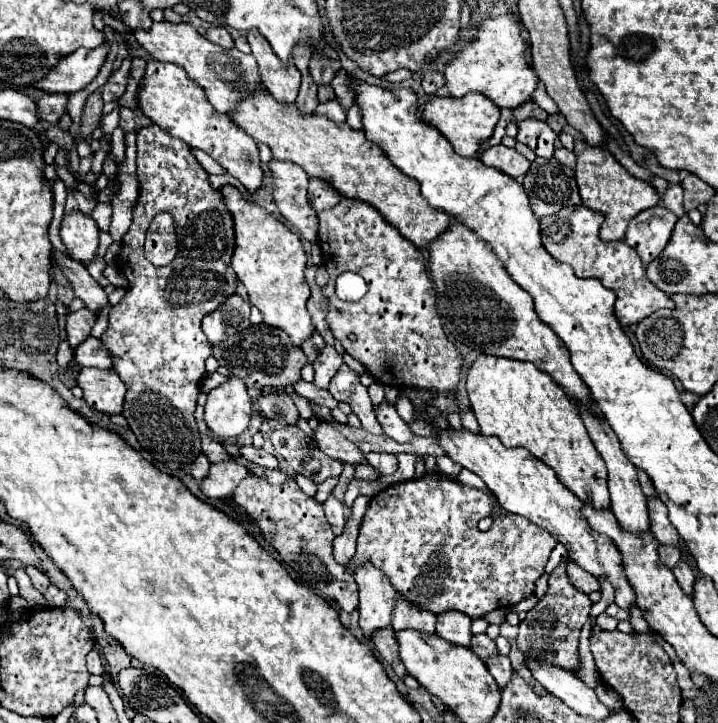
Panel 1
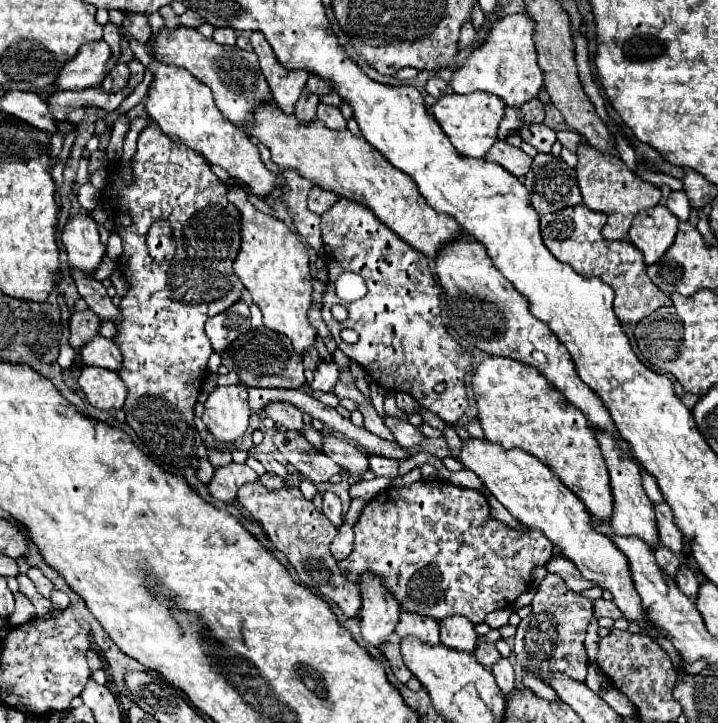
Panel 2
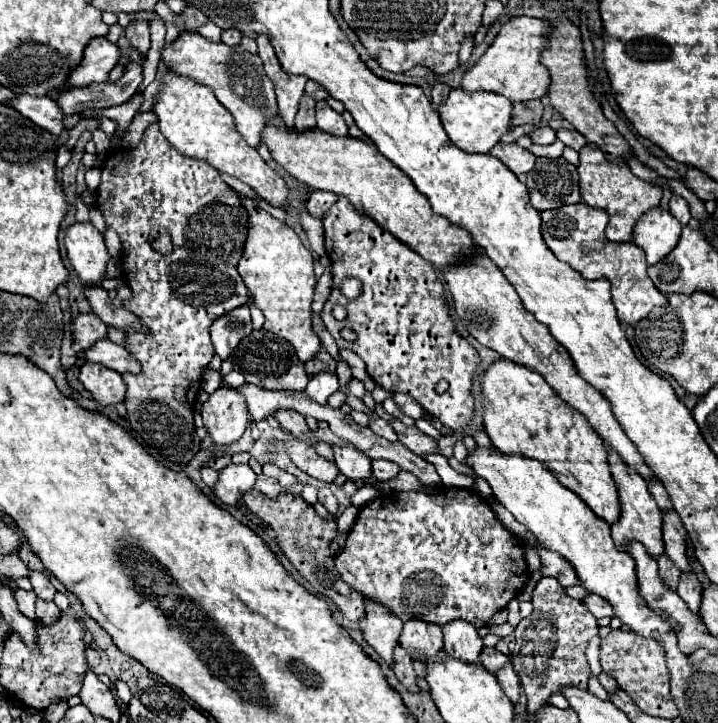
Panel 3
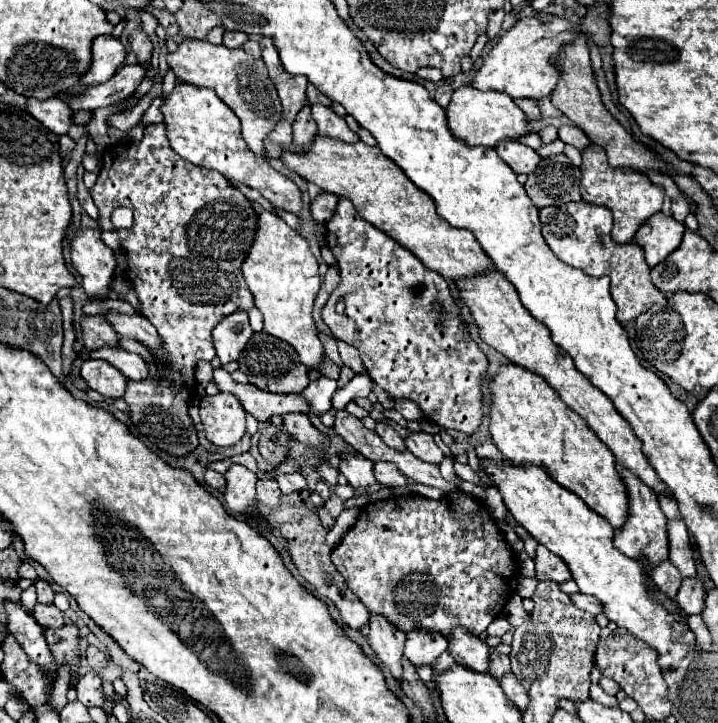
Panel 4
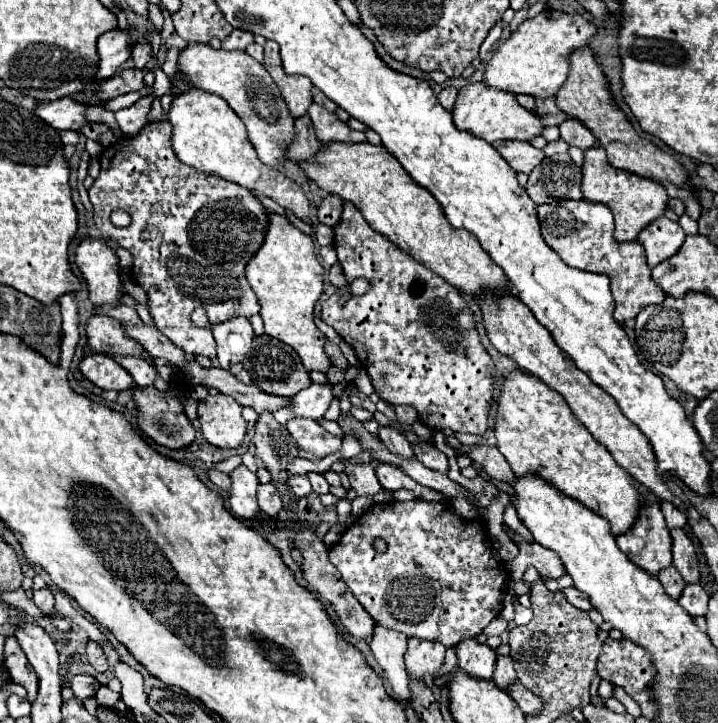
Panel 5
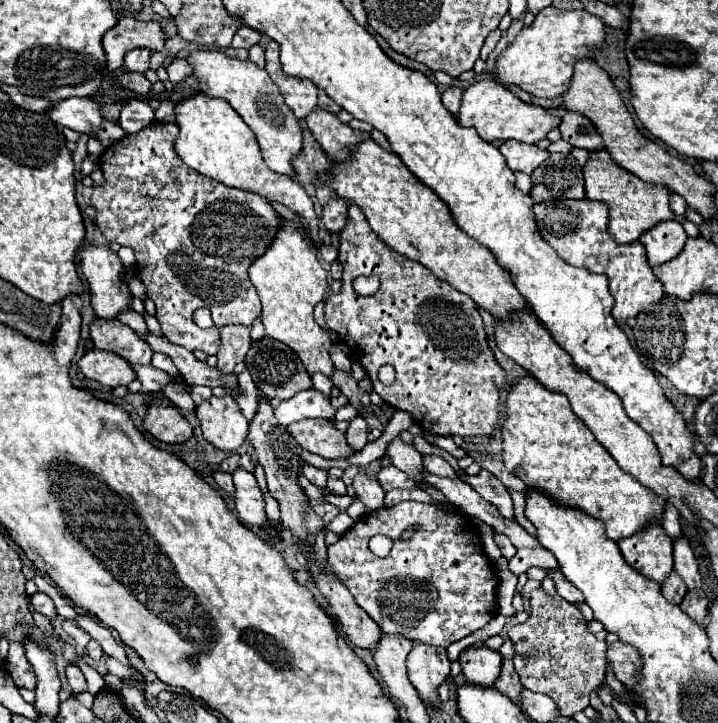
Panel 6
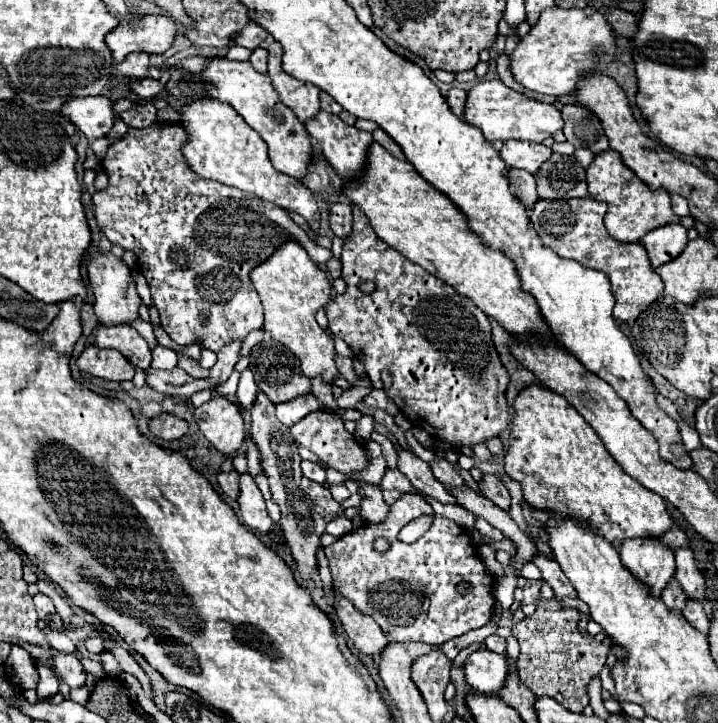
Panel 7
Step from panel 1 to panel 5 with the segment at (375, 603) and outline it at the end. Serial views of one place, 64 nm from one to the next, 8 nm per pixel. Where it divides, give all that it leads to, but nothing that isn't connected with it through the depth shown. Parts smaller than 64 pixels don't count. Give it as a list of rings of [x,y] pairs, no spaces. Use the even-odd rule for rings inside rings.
[[[382,626],[374,628],[374,636],[370,640],[370,648],[372,648],[376,662],[384,670],[394,696],[402,702],[412,700],[410,690],[408,690],[408,674],[404,668],[406,644],[408,644],[406,636],[402,636],[400,632],[386,630]]]

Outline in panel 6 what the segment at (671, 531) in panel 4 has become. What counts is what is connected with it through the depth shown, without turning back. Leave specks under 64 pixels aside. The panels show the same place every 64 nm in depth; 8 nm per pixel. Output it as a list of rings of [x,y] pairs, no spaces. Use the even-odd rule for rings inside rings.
[[[678,538],[674,542],[674,570],[684,580],[688,590],[700,590],[702,588],[702,576],[698,572],[694,552],[692,552],[686,538]]]

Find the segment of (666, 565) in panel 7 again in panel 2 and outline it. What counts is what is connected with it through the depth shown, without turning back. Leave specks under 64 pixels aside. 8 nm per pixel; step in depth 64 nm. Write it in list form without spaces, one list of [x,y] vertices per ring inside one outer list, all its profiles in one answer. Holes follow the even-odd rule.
[[[596,432],[596,438],[600,442],[608,472],[610,472],[610,486],[614,494],[614,516],[610,520],[610,526],[616,536],[636,536],[644,540],[652,550],[658,550],[660,540],[658,540],[658,526],[656,526],[656,516],[654,516],[654,502],[646,496],[640,480],[640,468],[632,464],[632,460],[626,460],[622,450],[616,446],[616,442],[606,434],[606,432]]]

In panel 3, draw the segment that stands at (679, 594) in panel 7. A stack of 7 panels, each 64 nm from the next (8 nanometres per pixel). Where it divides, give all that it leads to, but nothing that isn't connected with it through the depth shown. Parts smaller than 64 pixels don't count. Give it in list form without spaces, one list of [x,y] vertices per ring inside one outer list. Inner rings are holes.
[[[666,554],[658,558],[658,576],[666,584],[666,588],[676,590],[678,580],[680,580],[680,570],[678,570],[678,566]]]

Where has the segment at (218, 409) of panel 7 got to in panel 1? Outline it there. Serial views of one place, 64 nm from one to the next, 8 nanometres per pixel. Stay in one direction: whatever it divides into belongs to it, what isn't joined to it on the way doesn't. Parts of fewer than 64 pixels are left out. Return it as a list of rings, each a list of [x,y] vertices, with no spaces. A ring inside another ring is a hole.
[[[236,376],[210,390],[204,408],[204,422],[220,440],[232,440],[240,436],[250,424],[252,400],[246,386]]]

